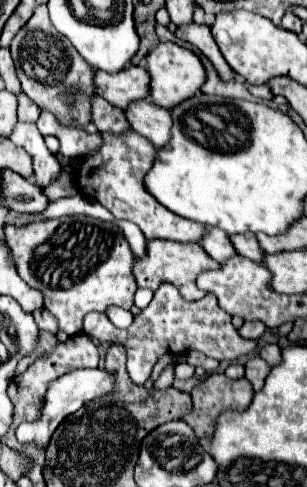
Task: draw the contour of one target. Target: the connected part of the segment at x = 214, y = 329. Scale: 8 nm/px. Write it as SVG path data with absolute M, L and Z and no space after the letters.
M167 282L161 284L149 306L135 316L129 328L119 330L109 322L105 314L91 312L85 316L83 330L99 342L119 342L127 348L127 372L135 384L143 384L149 378L155 362L163 354L167 354L167 348L171 350L169 354L175 356L189 350L199 350L215 360L237 360L239 356L255 350L255 340L245 340L239 336L239 332L231 324L231 316L219 308L217 300L211 294L203 296L197 302L187 302L179 296L179 290Z

